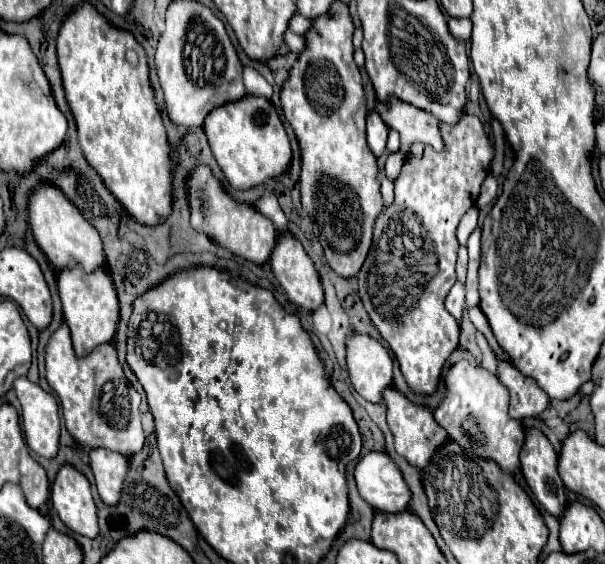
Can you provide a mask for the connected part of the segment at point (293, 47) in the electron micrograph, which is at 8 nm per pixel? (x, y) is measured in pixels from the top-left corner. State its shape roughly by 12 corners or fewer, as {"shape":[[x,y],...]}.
{"shape":[[285,33],[289,54],[299,54],[305,48],[305,33]]}

